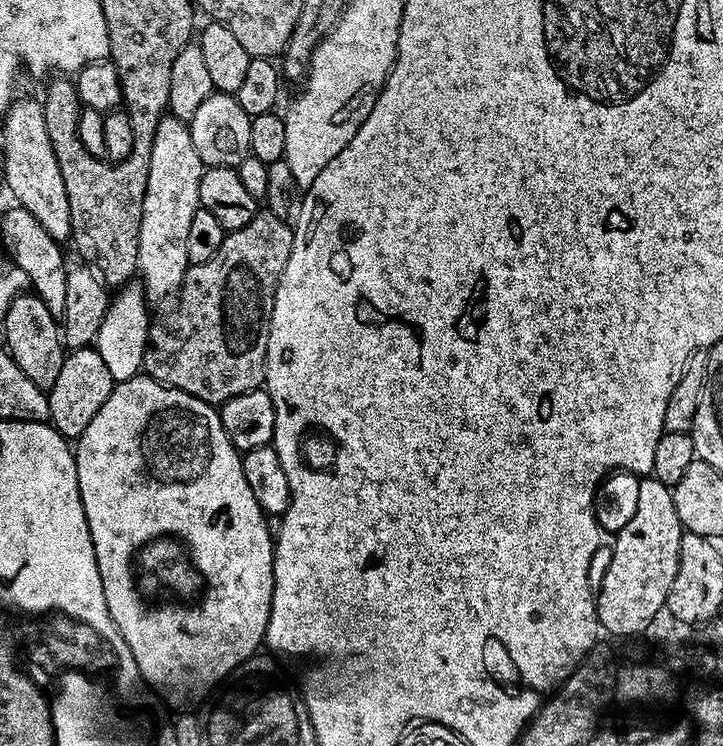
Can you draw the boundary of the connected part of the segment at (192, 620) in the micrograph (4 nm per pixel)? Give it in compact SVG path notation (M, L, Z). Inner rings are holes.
M137 374L129 380L119 381L113 387L102 410L94 414L90 426L86 426L86 430L82 430L75 441L74 455L78 470L78 490L98 562L98 574L102 578L102 590L106 594L106 606L110 610L110 618L114 618L114 626L118 626L126 646L130 646L130 654L134 654L141 681L165 705L192 704L204 695L205 699L239 664L257 655L259 648L256 647L259 644L265 643L264 635L268 629L274 586L274 537L267 533L266 513L258 506L258 498L254 498L250 482L246 482L241 453L230 442L220 421L219 411L213 405L182 390L169 388L154 378Z

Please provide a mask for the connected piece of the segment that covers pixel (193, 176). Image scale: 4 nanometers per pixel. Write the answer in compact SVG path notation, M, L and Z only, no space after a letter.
M165 114L158 122L154 146L150 150L150 174L146 178L138 238L136 267L149 305L156 306L168 299L171 301L180 291L189 266L186 238L190 221L200 207L198 186L205 167L198 158L198 150L194 150L194 138L190 138L188 124L174 115Z

